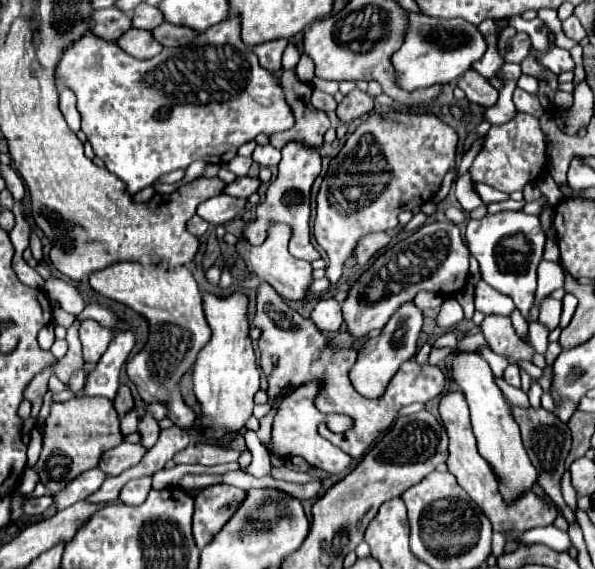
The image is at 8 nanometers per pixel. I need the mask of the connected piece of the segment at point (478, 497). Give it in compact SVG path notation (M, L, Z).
M461 391L447 393L445 397L441 397L439 413L441 413L441 421L449 435L449 459L447 459L449 473L455 475L457 483L467 491L467 495L489 517L493 531L507 533L505 551L513 551L513 549L521 547L521 545L517 545L517 537L523 531L529 531L533 527L545 527L555 521L559 509L555 507L555 503L537 495L535 491L525 493L525 497L521 497L521 501L513 501L513 505L505 505L505 499L501 497L501 491L497 489L497 477L493 477L493 469L489 469L489 463L477 453L477 439L473 437L471 423L469 423L469 407L467 407L467 401Z

